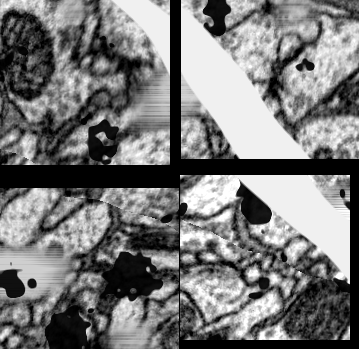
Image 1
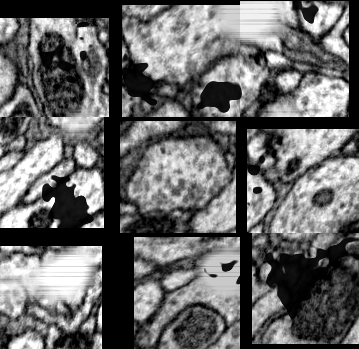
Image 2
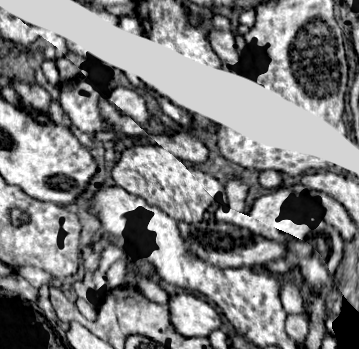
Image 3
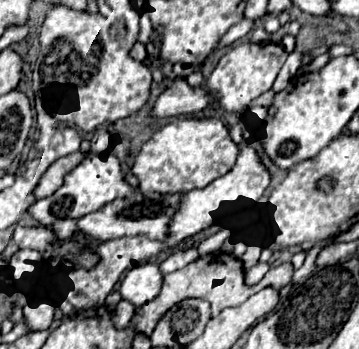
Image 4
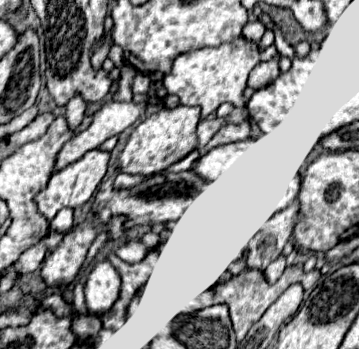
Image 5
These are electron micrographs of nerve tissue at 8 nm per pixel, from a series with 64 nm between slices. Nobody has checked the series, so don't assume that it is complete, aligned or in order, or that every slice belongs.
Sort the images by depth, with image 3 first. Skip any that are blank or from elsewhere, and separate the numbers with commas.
3, 4, 2, 1, 5

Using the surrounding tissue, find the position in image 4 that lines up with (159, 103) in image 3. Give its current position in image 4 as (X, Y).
(208, 59)

